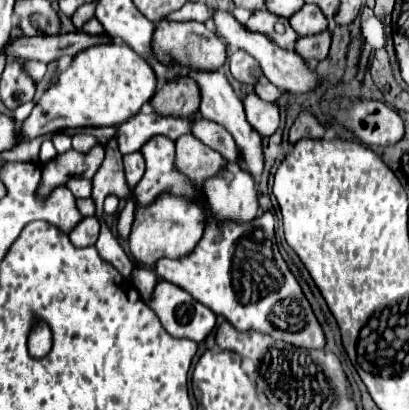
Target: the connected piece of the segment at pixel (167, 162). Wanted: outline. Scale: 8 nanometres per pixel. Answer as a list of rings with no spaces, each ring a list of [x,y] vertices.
[[[154,135],[140,149],[146,161],[146,173],[142,181],[136,185],[134,197],[138,205],[148,205],[164,191],[194,195],[194,189],[186,177],[180,177],[176,169],[172,169],[174,161],[174,141],[162,135]]]

